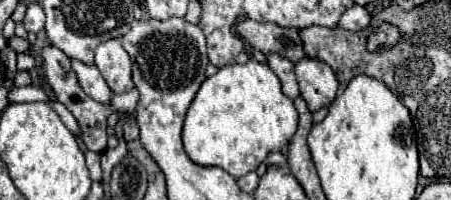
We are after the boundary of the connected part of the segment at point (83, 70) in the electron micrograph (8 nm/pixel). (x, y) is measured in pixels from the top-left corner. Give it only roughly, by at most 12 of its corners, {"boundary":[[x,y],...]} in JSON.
{"boundary":[[71,60],[85,94],[107,102],[111,90],[97,66]]}

